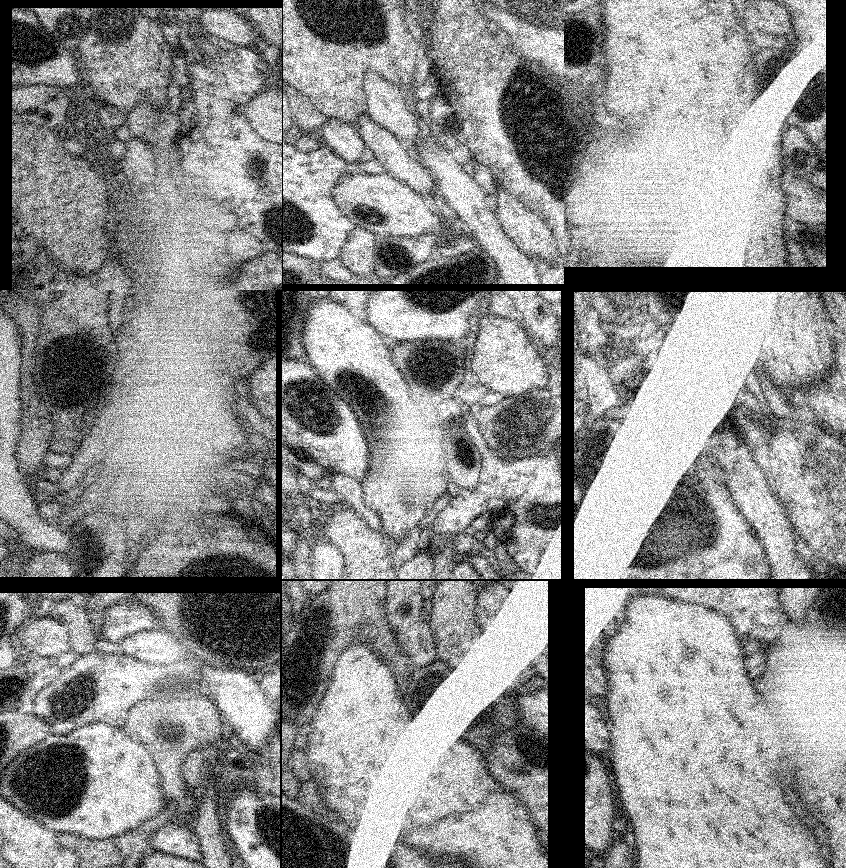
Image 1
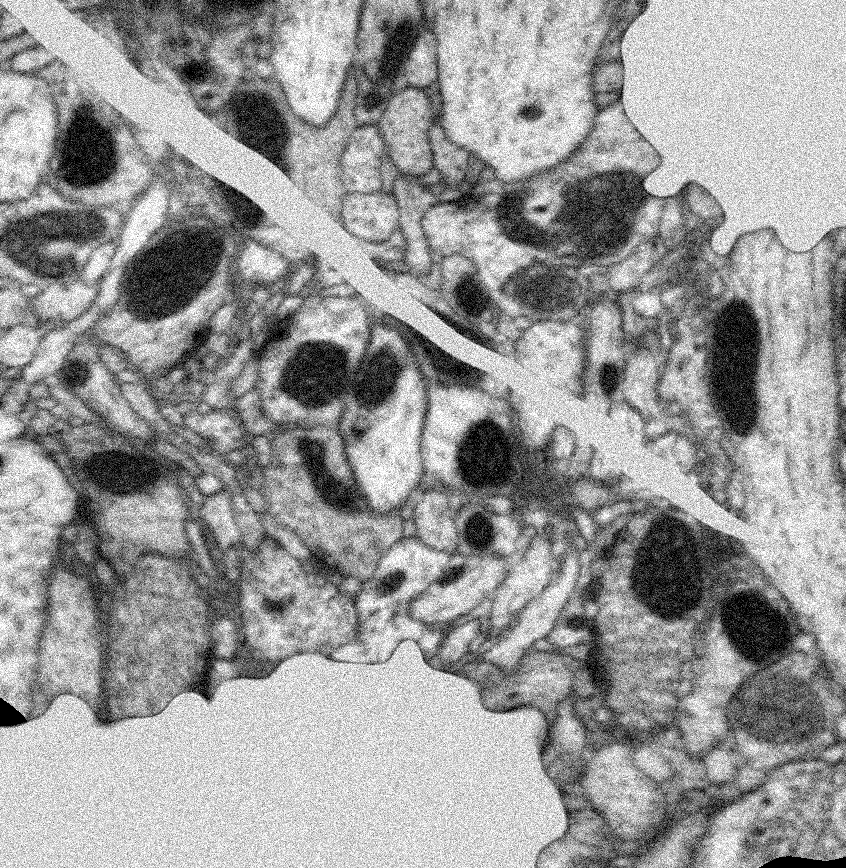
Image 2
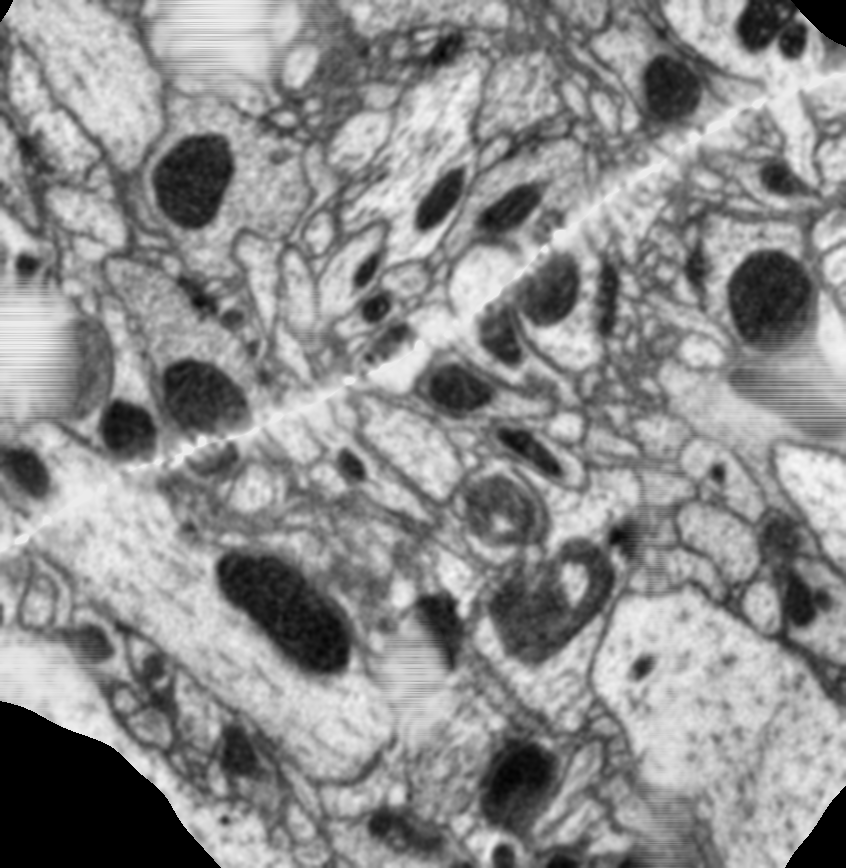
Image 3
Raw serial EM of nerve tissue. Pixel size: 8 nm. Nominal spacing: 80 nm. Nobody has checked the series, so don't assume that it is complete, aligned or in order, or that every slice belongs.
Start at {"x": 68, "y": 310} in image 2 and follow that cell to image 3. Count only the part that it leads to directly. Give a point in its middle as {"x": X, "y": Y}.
{"x": 829, "y": 231}

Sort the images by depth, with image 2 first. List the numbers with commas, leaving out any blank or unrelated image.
2, 3, 1

